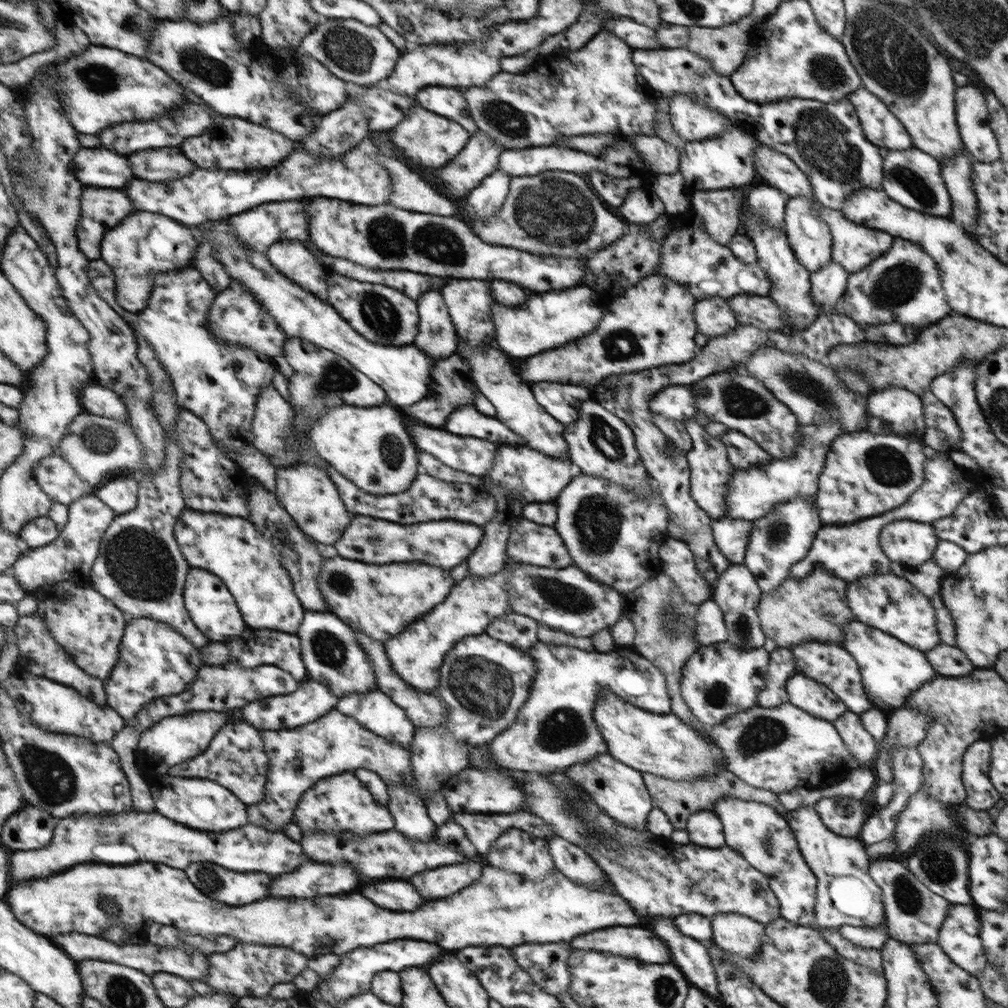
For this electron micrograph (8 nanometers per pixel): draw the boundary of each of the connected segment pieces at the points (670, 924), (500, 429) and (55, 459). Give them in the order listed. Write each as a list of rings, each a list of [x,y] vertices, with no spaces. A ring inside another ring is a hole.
[[[652,917],[648,920],[648,926],[656,932],[656,936],[660,936],[660,940],[668,944],[674,964],[692,982],[693,987],[720,1000],[718,976],[706,946],[694,938],[684,936],[676,926],[675,918]]]
[[[472,403],[451,412],[444,428],[450,434],[488,440],[498,446],[526,446],[522,437],[503,421],[496,416],[484,416]]]
[[[50,456],[38,466],[40,486],[62,506],[72,506],[86,496],[96,495],[103,484],[96,486],[80,477],[76,466],[62,456]]]

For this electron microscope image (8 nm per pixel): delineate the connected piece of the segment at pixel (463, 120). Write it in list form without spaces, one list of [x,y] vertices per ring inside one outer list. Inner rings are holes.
[[[432,86],[425,87],[415,96],[415,100],[422,108],[435,112],[450,120],[459,121],[471,135],[479,132],[475,120],[467,109],[467,102],[462,95],[462,90],[454,87]]]

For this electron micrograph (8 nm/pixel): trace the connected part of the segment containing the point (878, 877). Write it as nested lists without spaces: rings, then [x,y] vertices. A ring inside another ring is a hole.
[[[893,857],[872,859],[870,871],[876,884],[882,889],[889,939],[910,945],[936,944],[951,901],[922,884],[902,860]]]

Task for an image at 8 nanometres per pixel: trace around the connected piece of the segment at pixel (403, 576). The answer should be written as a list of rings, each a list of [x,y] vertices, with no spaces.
[[[337,556],[328,559],[324,564],[324,572],[319,581],[332,613],[347,621],[355,630],[361,630],[366,636],[385,643],[388,639],[394,639],[396,635],[402,634],[404,628],[411,626],[415,620],[447,599],[456,584],[450,571],[423,563],[376,566]]]

